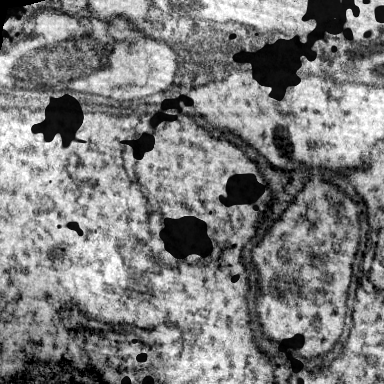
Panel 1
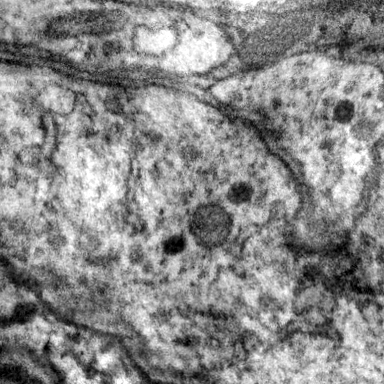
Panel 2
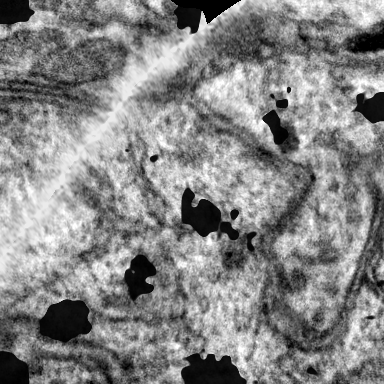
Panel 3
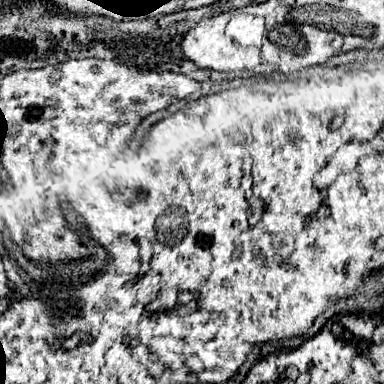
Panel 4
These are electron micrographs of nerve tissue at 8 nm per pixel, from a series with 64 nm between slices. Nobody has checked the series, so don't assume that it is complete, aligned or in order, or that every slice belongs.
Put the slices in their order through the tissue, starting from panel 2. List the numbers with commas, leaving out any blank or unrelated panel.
2, 4, 3, 1

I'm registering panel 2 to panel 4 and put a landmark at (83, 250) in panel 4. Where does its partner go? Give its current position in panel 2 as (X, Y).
(291, 239)

